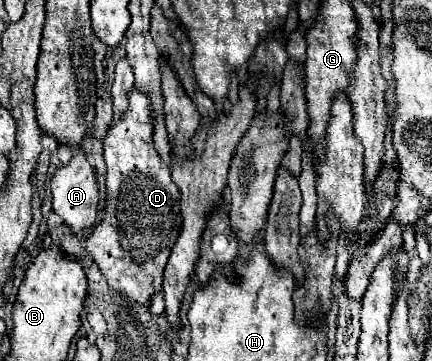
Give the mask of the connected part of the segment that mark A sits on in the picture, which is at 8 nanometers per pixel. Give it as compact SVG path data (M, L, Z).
M76 151L72 161L68 165L62 165L52 177L52 209L64 219L66 225L72 227L74 233L80 233L96 223L98 203L100 203L100 193L98 193L96 171L88 163L86 155L82 151Z

